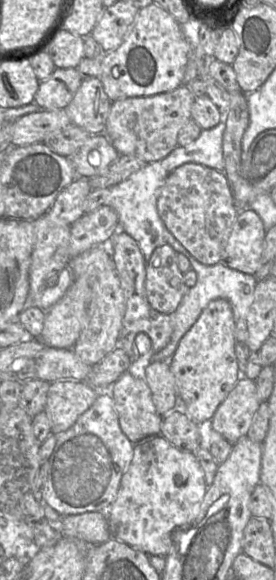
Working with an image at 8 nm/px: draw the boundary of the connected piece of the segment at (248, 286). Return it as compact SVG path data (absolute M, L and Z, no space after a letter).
M189 254L188 260L191 269L197 274L196 284L188 289L177 309L169 314L173 327L170 342L165 348L152 356L151 362L166 361L170 366L171 357L175 353L181 338L189 331L211 301L220 298L227 300L232 307L235 322L246 320L253 303L255 286L258 282L254 275L231 269L222 262L214 265L204 265L197 261L191 254Z

